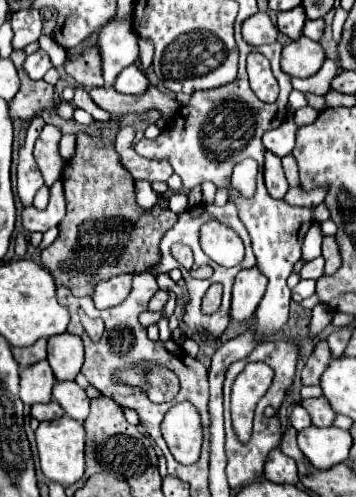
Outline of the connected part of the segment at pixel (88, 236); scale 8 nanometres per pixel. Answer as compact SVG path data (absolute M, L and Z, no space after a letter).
M109 119L109 127L99 135L77 133L77 151L63 169L63 187L67 215L59 223L59 237L41 251L41 263L53 275L57 287L71 287L75 297L91 295L91 283L111 279L119 273L143 273L159 261L159 241L175 225L177 215L171 209L155 205L151 211L135 207L135 183L131 173L119 161L115 135L119 123Z

